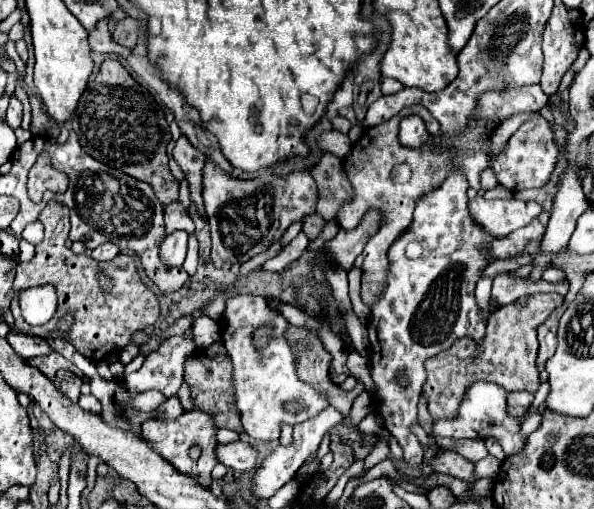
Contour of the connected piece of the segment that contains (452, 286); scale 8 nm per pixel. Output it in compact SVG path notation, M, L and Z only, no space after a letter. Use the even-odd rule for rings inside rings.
M455 170L436 191L418 201L410 229L388 249L390 265L384 295L370 307L370 369L380 401L378 411L384 415L386 429L398 439L404 461L412 469L422 463L424 455L420 441L410 431L410 425L418 423L416 405L426 381L424 361L452 347L460 337L480 341L486 329L486 319L474 299L474 287L488 265L480 259L480 247L494 237L472 223L466 207L466 189L466 177ZM400 371L410 375L406 389L394 381L394 375Z

